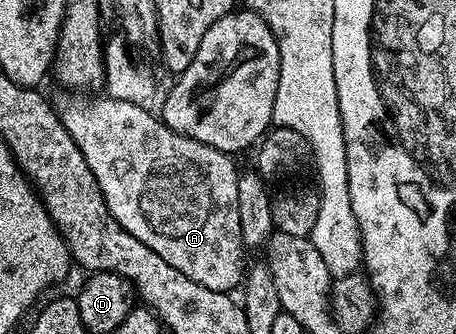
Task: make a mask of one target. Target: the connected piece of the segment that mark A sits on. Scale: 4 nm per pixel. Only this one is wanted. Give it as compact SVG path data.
M66 93L56 103L58 119L68 129L97 184L111 213L118 213L118 203L140 203L152 219L142 219L148 223L146 244L168 265L184 273L186 277L213 292L229 294L241 286L246 275L244 253L246 253L243 233L240 228L239 209L239 168L227 152L214 146L204 145L187 135L176 133L162 122L153 110L146 110L129 101L107 97L90 99L86 93Z

